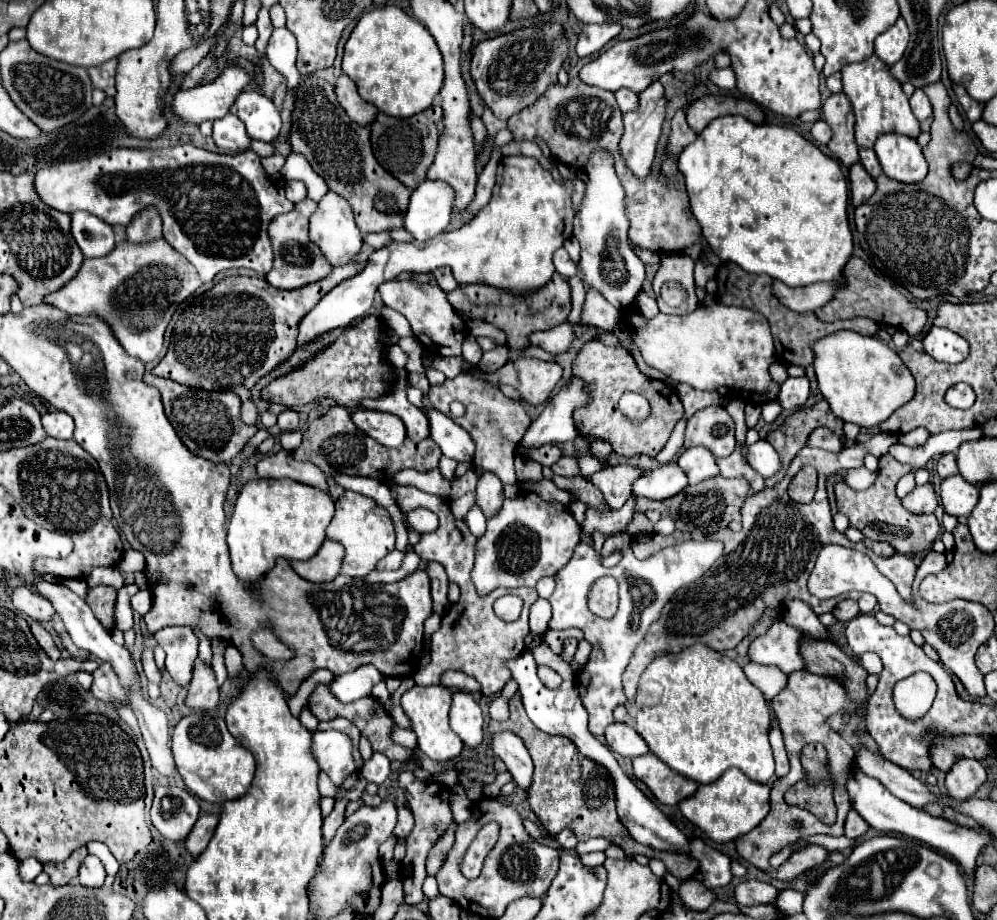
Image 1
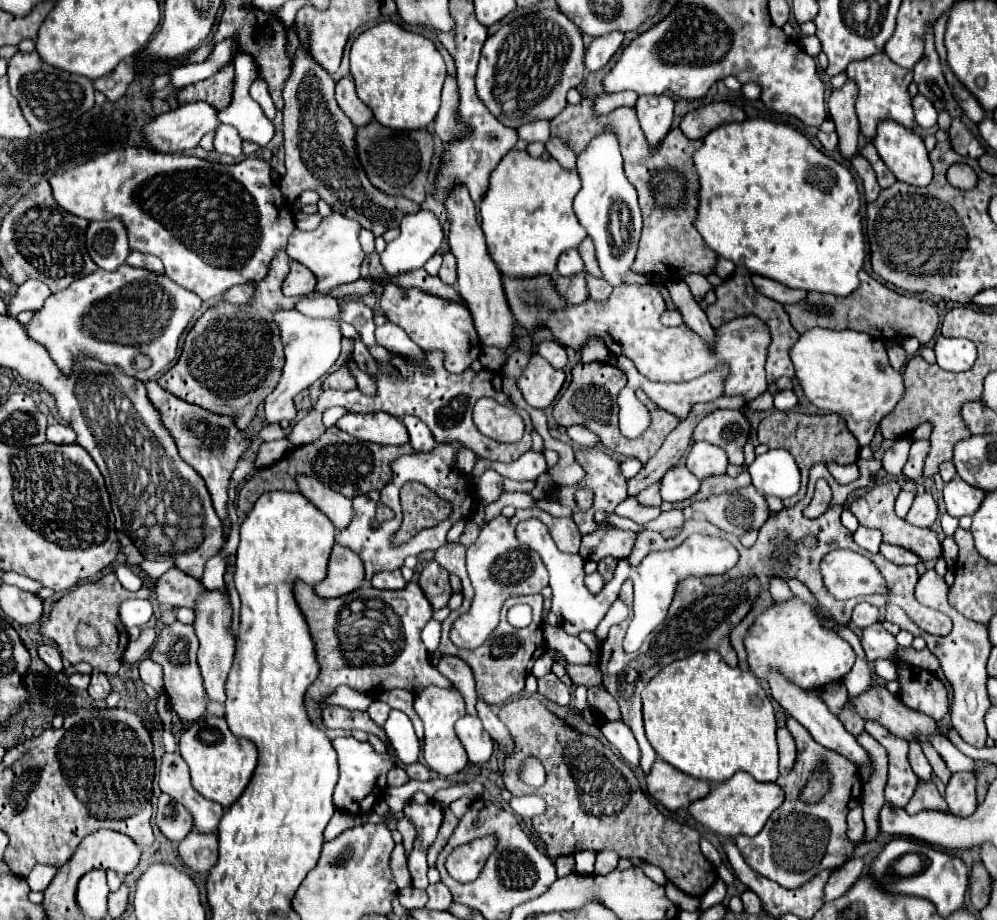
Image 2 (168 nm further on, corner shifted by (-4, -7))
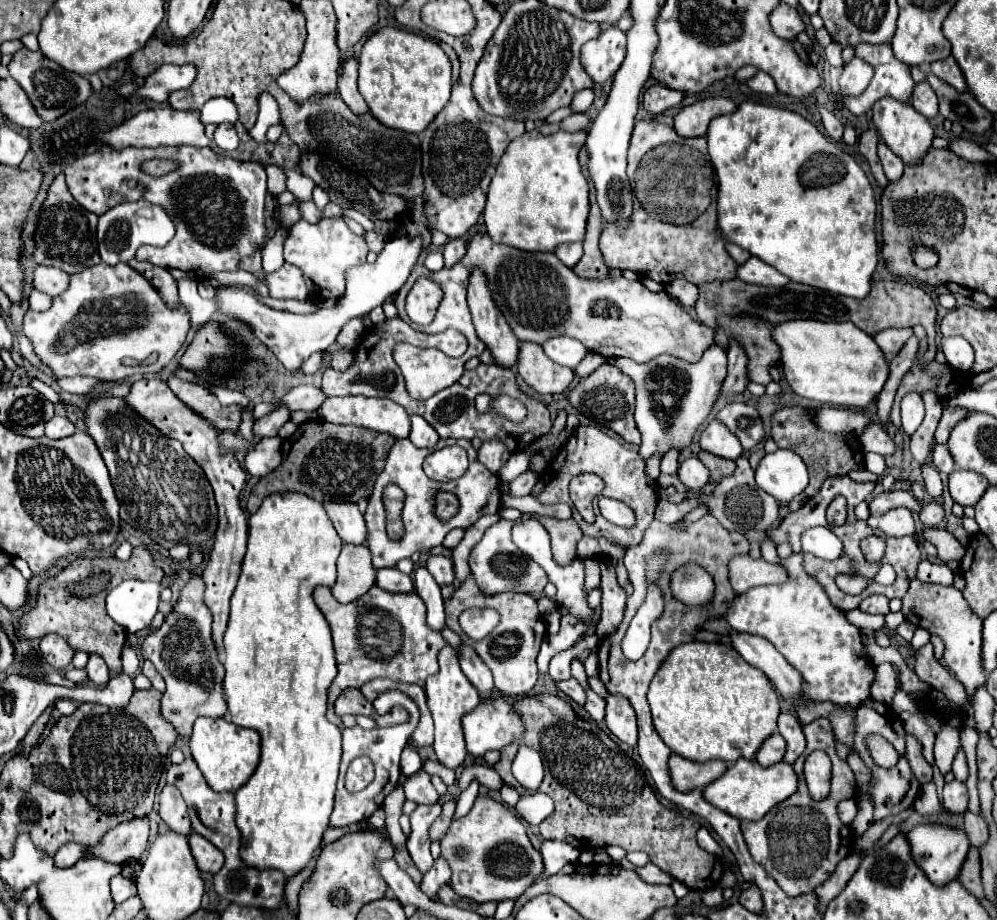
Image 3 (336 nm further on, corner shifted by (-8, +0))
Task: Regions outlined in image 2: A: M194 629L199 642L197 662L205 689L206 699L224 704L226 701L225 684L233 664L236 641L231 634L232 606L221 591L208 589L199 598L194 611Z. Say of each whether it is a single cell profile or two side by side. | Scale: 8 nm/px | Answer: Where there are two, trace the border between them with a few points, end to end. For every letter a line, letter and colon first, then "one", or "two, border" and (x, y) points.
A: one

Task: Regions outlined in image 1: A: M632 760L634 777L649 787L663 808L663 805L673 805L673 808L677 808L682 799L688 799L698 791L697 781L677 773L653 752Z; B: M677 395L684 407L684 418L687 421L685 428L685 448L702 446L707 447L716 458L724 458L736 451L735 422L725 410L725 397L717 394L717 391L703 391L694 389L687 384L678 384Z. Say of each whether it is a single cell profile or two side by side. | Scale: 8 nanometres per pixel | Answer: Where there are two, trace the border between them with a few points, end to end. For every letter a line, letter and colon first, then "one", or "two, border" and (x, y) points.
A: one
B: two, border (723, 404), (704, 406), (687, 421)

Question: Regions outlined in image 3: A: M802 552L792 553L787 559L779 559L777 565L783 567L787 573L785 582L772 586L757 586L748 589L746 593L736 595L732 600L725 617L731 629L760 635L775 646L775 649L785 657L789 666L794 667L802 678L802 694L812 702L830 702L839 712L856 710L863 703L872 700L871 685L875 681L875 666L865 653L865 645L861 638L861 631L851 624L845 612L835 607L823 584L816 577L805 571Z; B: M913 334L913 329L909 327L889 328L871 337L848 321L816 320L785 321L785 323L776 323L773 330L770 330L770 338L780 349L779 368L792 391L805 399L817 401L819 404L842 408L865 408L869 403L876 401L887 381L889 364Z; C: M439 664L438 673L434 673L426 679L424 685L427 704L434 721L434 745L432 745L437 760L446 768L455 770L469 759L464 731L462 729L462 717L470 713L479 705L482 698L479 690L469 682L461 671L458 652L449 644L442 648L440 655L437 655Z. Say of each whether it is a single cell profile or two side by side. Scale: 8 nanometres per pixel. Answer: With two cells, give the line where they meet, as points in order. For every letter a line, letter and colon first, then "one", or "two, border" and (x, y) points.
A: one
B: two, border (872, 337), (872, 340), (878, 346), (884, 360), (888, 364)
C: one

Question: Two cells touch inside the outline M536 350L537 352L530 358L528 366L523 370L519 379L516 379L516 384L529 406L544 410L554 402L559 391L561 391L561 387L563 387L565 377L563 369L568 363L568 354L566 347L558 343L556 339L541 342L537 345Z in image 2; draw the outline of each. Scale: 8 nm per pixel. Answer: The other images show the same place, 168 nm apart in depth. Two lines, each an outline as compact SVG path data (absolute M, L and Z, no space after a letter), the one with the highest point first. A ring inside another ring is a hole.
M556 339L545 340L537 345L537 354L545 358L546 362L552 364L558 370L564 369L568 363L566 347L558 343Z
M534 353L530 358L519 379L516 379L517 387L525 402L532 406L544 410L561 391L564 384L563 369L558 370L545 358Z

